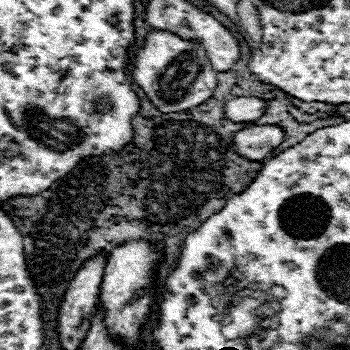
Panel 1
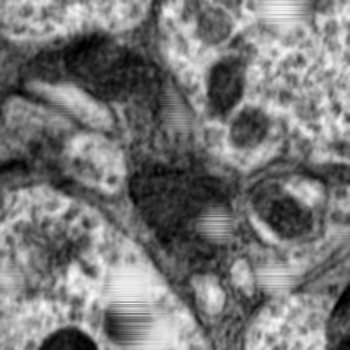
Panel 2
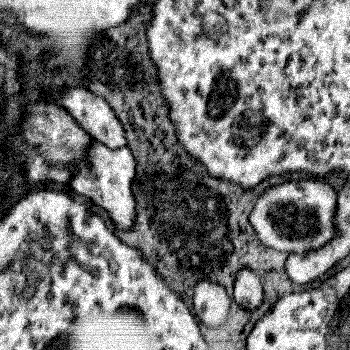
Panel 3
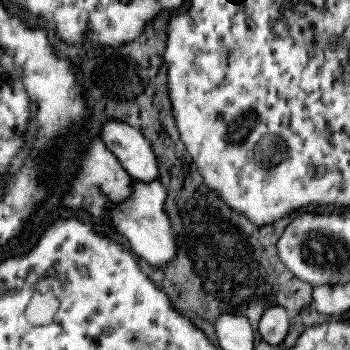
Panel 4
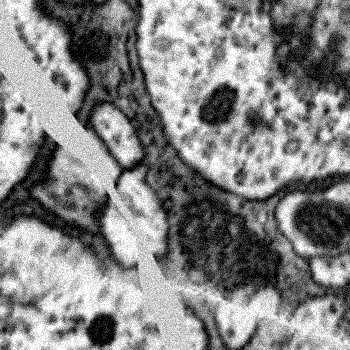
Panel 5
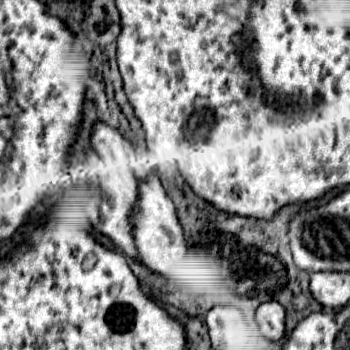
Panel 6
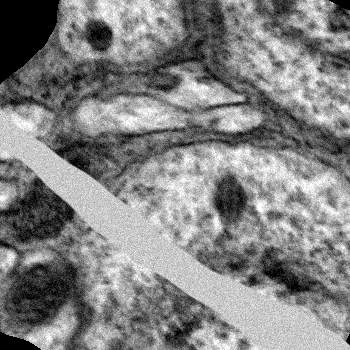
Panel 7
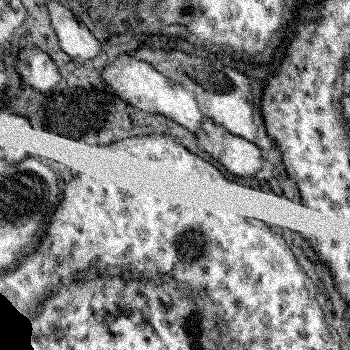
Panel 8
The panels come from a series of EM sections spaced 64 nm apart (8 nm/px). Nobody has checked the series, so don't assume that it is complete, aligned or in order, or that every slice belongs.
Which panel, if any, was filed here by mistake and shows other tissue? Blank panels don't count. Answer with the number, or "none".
none

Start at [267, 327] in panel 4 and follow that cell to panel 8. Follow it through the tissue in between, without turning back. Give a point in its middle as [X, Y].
[33, 67]

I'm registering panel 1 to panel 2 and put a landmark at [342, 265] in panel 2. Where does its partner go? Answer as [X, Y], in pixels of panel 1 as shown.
[234, 5]

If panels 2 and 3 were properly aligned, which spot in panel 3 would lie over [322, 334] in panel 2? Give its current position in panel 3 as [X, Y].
[322, 334]

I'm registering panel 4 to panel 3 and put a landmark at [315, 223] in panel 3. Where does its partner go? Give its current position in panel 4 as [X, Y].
[337, 248]

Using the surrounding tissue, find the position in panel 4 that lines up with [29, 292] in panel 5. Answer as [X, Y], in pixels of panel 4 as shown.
[63, 300]

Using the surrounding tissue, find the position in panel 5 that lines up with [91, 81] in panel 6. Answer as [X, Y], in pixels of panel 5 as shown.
[103, 71]

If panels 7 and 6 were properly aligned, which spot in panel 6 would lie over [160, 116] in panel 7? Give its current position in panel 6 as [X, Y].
[164, 225]

